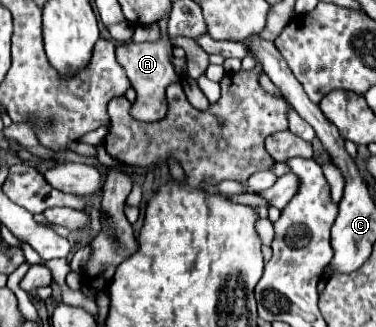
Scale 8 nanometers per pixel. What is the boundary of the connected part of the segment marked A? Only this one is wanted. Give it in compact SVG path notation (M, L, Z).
M167 37L155 41L155 43L121 43L117 45L117 61L125 69L131 87L137 91L137 99L131 105L131 117L139 121L159 121L167 113L167 99L165 99L165 89L171 83L177 83L179 77L169 61L171 53L171 43Z

